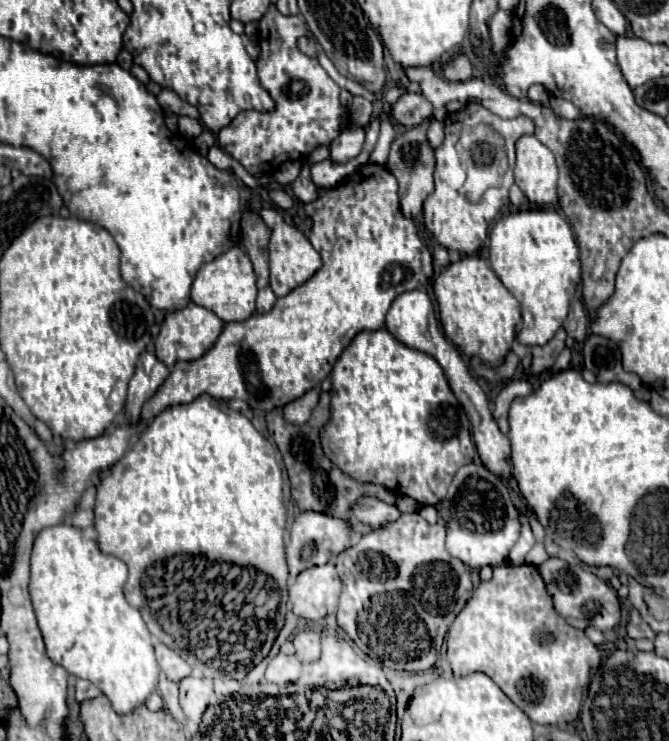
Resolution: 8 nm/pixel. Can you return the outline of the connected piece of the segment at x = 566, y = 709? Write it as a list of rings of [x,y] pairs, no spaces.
[[[506,566],[494,568],[494,576],[488,582],[480,582],[468,600],[466,608],[456,616],[446,638],[447,657],[456,676],[470,672],[488,674],[500,690],[528,714],[536,724],[570,724],[578,718],[584,688],[590,682],[590,656],[598,648],[586,638],[584,632],[566,624],[566,620],[554,612],[552,600],[546,592],[544,580],[536,566]]]

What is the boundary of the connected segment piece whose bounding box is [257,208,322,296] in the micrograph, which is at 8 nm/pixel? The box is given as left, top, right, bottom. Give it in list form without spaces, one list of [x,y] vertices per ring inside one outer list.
[[[268,208],[268,210],[257,212],[270,228],[270,244],[268,244],[270,288],[274,290],[276,296],[286,296],[296,286],[304,284],[322,266],[322,258],[312,248],[310,240],[296,226],[286,224],[280,211],[278,212],[275,208]]]

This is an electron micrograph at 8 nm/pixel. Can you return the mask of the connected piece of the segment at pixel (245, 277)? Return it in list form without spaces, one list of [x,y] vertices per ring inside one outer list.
[[[242,244],[230,248],[228,252],[214,258],[212,262],[202,264],[202,268],[198,270],[194,284],[192,284],[192,302],[206,308],[206,310],[212,310],[224,322],[246,320],[254,314],[256,274],[252,270],[252,262],[248,258],[248,252]]]

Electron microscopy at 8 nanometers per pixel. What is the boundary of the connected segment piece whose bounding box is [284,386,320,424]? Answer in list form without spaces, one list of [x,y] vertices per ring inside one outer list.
[[[320,386],[312,388],[312,390],[306,392],[304,396],[300,396],[298,400],[286,404],[286,406],[284,406],[284,416],[286,416],[286,420],[292,422],[292,424],[304,424],[304,422],[310,418],[312,410],[316,408],[318,396],[320,396]]]

